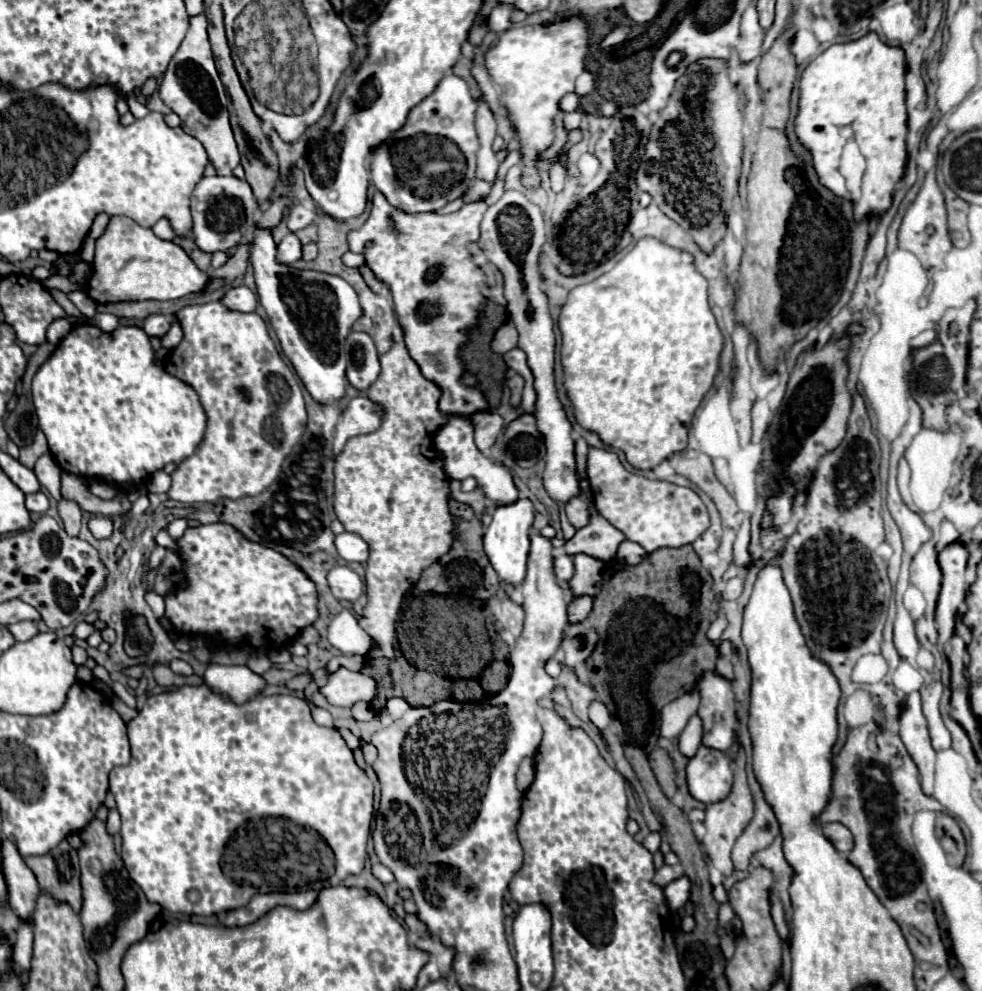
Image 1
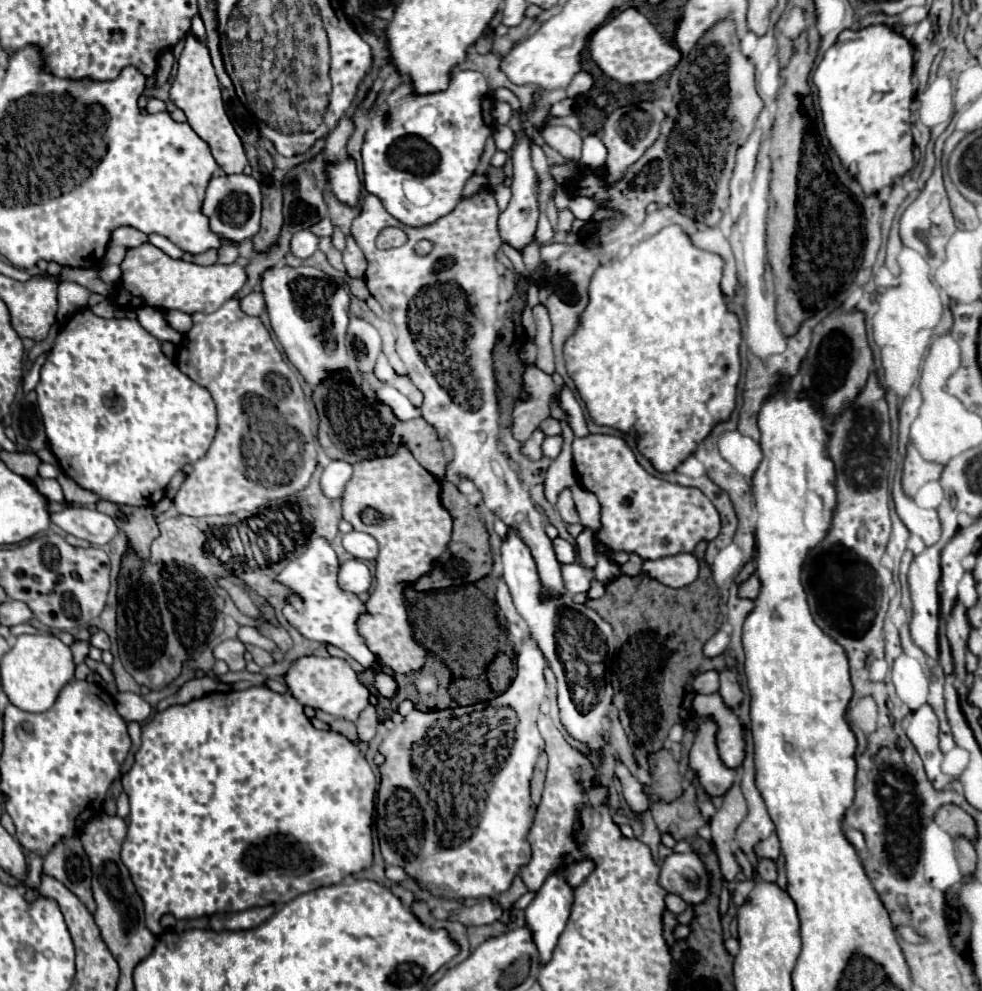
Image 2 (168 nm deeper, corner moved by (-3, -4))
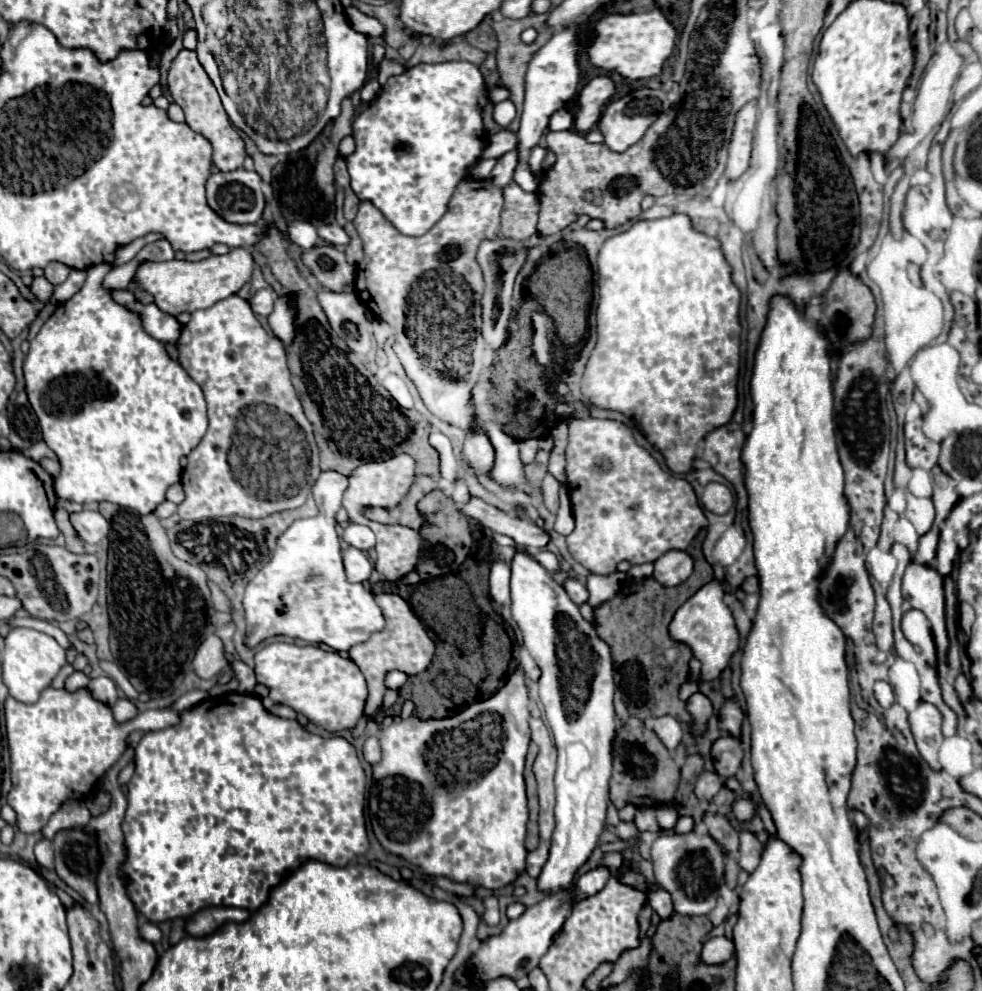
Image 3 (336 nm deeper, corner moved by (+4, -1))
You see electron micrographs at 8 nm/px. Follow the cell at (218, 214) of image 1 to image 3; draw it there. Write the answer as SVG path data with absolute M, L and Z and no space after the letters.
M238 168L232 172L216 172L208 178L206 182L206 198L208 198L208 206L218 212L224 220L234 222L234 224L254 224L262 220L262 212L264 212L264 194L262 194L262 178L256 172Z

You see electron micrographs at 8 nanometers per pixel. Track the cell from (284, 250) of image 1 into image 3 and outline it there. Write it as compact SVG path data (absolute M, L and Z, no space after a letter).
M294 220L294 222L288 226L288 234L290 234L290 238L292 238L302 250L310 250L310 248L314 248L316 242L318 242L316 228L314 228L310 222L304 222L304 220Z

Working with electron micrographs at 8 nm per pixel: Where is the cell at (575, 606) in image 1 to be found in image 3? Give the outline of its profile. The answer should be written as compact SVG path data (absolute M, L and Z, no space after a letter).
M614 572L614 574L608 574L608 576L598 576L598 574L590 574L588 576L588 582L586 582L586 588L590 592L590 600L588 604L592 608L604 604L606 600L610 600L618 590L620 590L620 584L626 580L626 574L622 572Z

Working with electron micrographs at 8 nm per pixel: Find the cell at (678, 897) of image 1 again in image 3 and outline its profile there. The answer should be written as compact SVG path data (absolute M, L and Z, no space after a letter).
M662 888L658 890L652 890L648 894L648 904L652 906L652 910L664 920L664 918L670 918L674 914L674 908L672 908L672 900L670 900L670 894Z

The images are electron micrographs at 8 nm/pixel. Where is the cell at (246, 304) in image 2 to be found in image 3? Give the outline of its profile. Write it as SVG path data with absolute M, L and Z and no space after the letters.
M258 290L254 294L254 302L250 300L250 306L256 314L260 316L268 316L272 310L274 310L274 300L276 300L276 294L272 290Z

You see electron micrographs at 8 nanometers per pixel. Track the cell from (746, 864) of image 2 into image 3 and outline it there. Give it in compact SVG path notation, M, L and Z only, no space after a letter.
M706 814L704 816L704 822L710 830L710 834L728 850L728 852L738 852L739 839L738 832L730 826L728 818L722 816L722 814Z

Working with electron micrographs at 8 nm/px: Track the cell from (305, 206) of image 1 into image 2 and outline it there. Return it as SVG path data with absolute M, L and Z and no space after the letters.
M323 217L323 221L319 221L319 223L311 225L311 227L309 227L309 231L311 231L311 233L315 233L317 237L329 237L329 235L333 233L333 225L331 225L331 221L329 221L327 217Z

